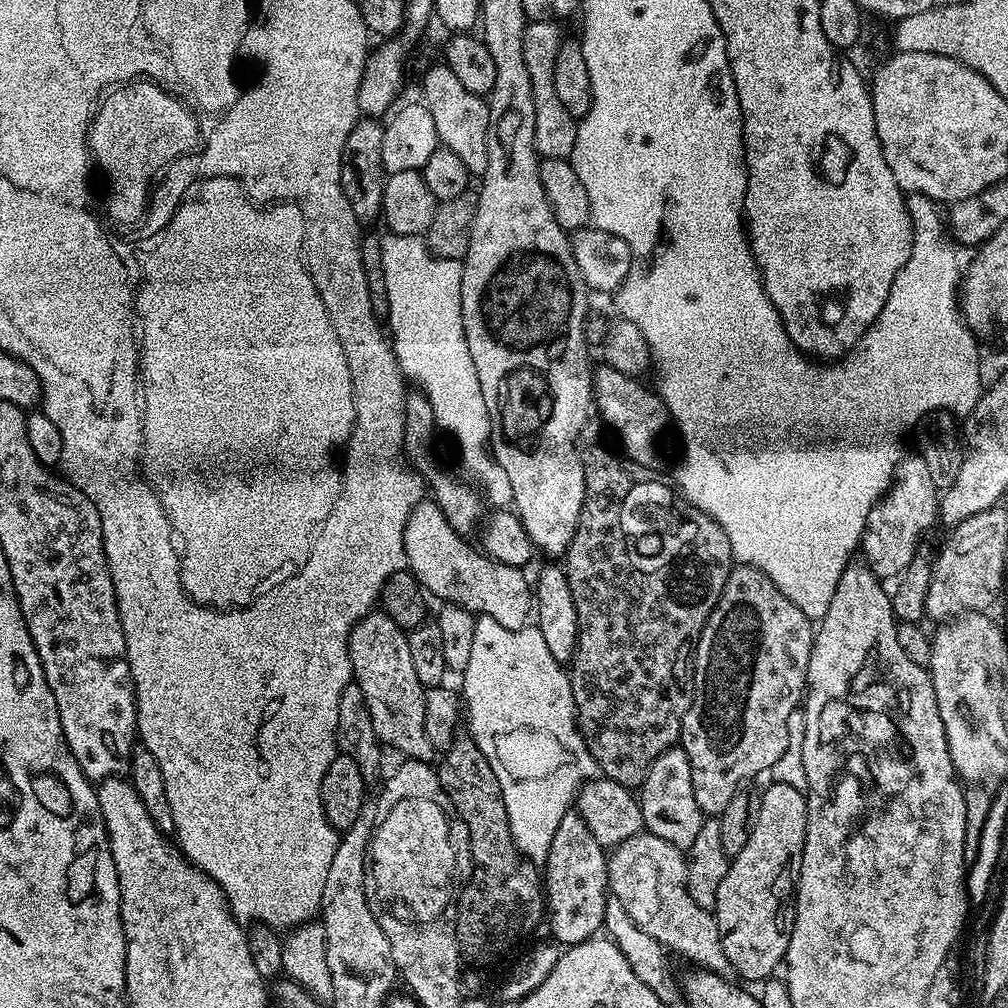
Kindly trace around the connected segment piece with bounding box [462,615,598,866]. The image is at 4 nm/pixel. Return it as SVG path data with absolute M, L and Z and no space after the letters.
M477 615L475 619L474 642L471 644L470 660L468 668L462 673L462 679L464 679L462 696L466 701L467 721L468 718L471 721L470 735L478 748L482 750L482 754L490 762L490 766L498 778L498 786L500 787L500 793L504 799L506 814L510 822L510 834L514 838L517 850L525 858L531 860L533 864L540 866L548 859L550 842L554 840L554 830L558 830L558 822L562 822L562 814L566 814L573 807L574 801L577 799L577 792L579 792L583 785L597 775L596 759L590 754L590 750L586 746L586 742L583 736L581 736L576 722L576 703L572 697L572 681L569 673L566 671L565 665L560 664L554 658L554 654L550 654L550 650L546 647L546 642L542 638L540 629L535 626L510 629L499 624L492 616Z

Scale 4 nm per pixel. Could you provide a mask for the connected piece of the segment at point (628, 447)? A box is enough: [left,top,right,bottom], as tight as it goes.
[592,366,670,470]

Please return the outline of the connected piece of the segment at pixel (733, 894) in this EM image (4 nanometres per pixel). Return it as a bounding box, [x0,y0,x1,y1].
[716,782,808,982]

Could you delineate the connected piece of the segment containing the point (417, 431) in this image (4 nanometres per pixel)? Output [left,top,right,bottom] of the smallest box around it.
[404,390,482,534]

